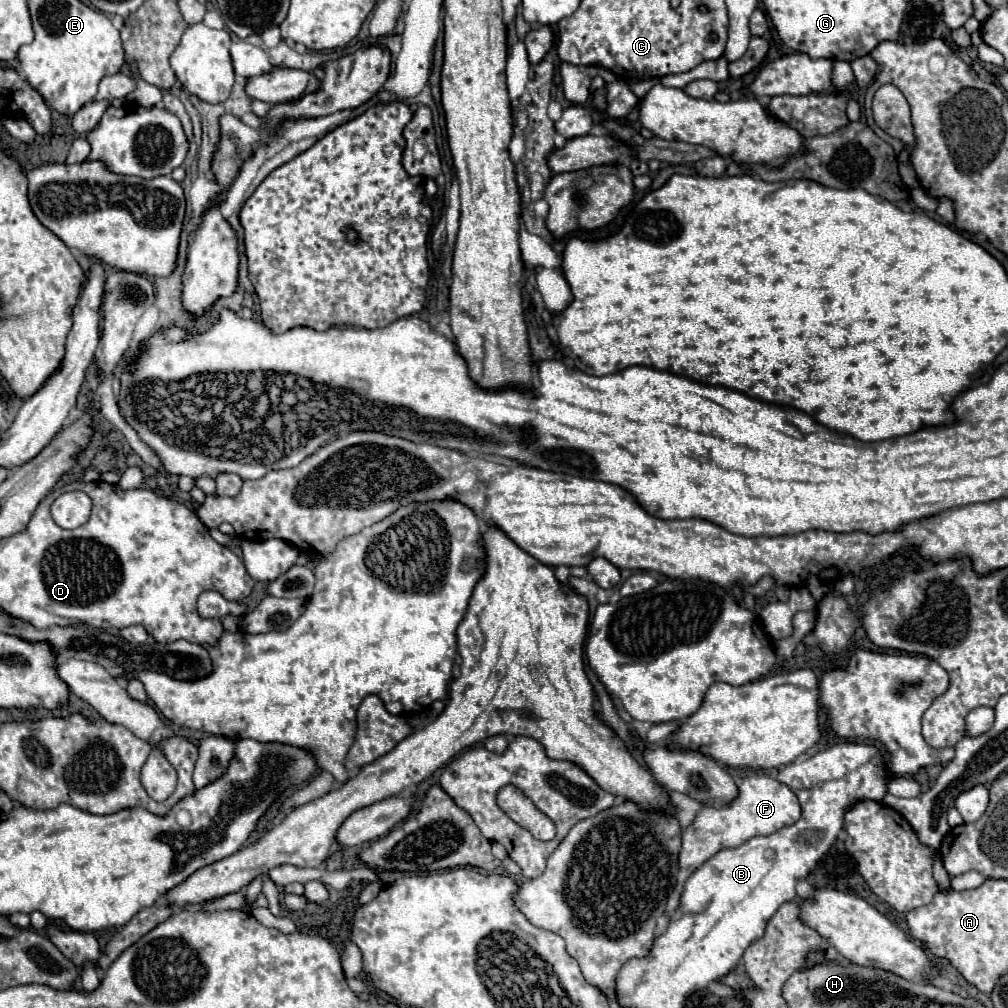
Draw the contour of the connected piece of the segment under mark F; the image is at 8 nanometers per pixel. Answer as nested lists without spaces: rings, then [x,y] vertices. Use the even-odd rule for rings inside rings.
[[[750,774],[742,778],[738,786],[738,796],[732,800],[732,804],[722,808],[706,804],[700,808],[694,822],[682,834],[682,850],[678,856],[680,868],[696,870],[710,856],[722,850],[724,844],[730,844],[730,848],[738,848],[740,844],[754,836],[768,836],[784,826],[794,824],[798,816],[800,816],[798,798],[794,796],[794,792],[790,792],[790,788],[786,788],[786,784],[774,780],[768,774]]]

